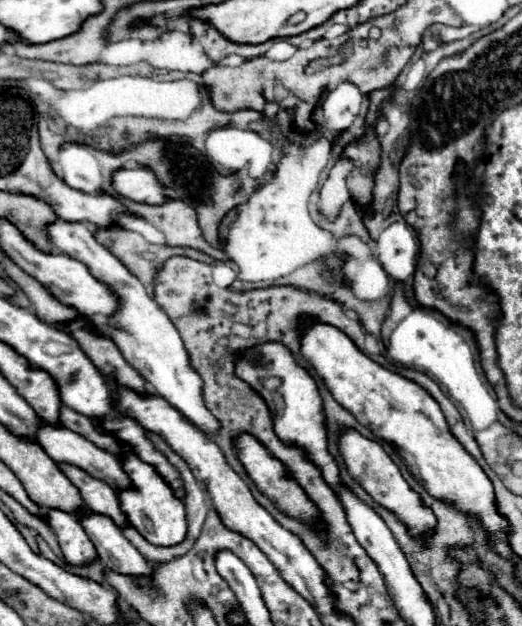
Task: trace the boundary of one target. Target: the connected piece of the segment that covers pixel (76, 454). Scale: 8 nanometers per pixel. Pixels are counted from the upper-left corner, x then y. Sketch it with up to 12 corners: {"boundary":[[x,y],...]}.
{"boundary":[[41,422],[37,442],[115,492],[131,478],[113,454],[67,428]]}

